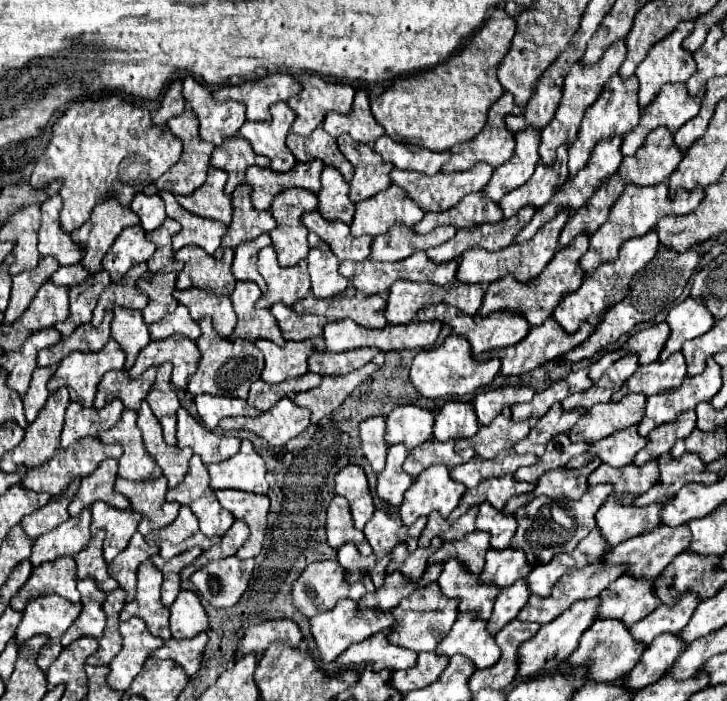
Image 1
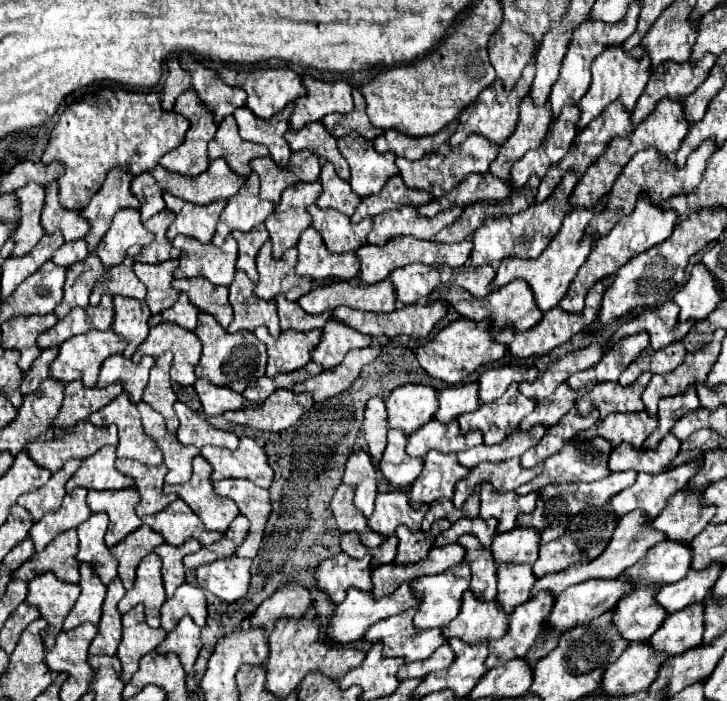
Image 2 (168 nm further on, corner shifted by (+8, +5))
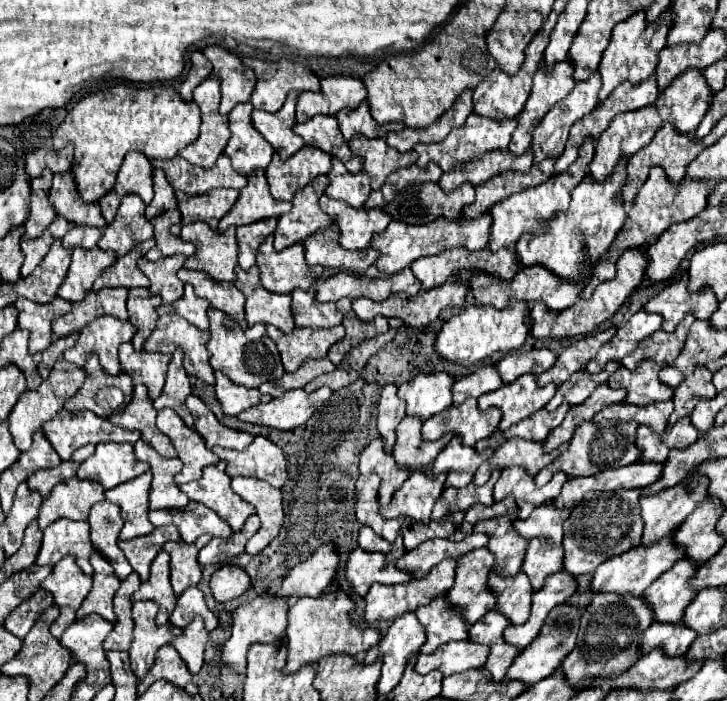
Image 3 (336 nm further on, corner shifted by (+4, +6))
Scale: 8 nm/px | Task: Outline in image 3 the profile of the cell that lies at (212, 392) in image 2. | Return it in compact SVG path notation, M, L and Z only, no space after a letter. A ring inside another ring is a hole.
M216 370L216 396L222 404L222 410L226 414L240 414L246 408L252 408L256 404L260 404L260 390L248 390L244 386L236 386L230 378L224 378L224 374L220 374L220 370Z

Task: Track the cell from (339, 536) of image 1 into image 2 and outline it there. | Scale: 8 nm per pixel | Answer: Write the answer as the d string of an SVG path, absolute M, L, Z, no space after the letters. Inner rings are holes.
M340 485L330 501L330 509L334 513L334 519L336 519L336 525L338 525L338 531L346 533L346 531L354 531L360 535L360 541L366 545L366 547L378 547L384 537L382 535L376 535L374 531L368 529L366 525L366 517L354 507L352 503L352 497L354 497L354 489L348 487L348 485Z

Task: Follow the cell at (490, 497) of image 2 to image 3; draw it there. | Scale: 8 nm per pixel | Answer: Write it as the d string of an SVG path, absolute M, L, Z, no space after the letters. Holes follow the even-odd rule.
M504 468L500 480L494 486L494 500L504 500L506 496L514 496L518 510L520 510L520 518L528 518L530 512L540 506L544 500L554 498L560 494L562 484L568 480L568 476L564 472L556 472L554 478L538 488L534 484L534 478L530 474L526 474L524 468Z

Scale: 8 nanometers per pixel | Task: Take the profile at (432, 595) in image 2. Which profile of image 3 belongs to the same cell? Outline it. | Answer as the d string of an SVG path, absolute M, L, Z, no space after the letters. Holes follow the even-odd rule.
M476 548L458 560L456 582L448 590L452 606L462 608L466 622L478 622L496 604L496 592L488 586L488 574L494 566L494 554L488 548Z

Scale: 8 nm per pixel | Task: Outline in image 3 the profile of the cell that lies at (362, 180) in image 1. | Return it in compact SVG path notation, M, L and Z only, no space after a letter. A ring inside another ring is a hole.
M352 138L348 146L354 154L364 158L364 170L372 180L372 190L380 190L390 172L412 166L416 162L414 150L400 154L396 148L386 144L386 138Z

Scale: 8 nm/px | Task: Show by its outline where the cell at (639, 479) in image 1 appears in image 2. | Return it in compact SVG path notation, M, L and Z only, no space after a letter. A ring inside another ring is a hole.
M666 435L654 449L634 449L632 445L622 443L620 447L612 449L608 457L608 469L612 473L616 471L644 471L648 475L656 475L664 471L664 467L670 463L680 449L680 441L674 435Z

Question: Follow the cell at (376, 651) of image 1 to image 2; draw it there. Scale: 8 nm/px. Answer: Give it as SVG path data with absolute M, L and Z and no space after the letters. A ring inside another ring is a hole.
M408 609L400 615L374 623L362 639L368 643L384 643L384 655L402 657L406 663L424 661L434 649L448 643L440 629L416 631L412 625L416 609Z

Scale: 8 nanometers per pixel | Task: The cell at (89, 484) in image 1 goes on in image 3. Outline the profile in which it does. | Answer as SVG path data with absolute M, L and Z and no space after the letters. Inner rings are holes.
M102 442L96 446L94 456L84 460L78 468L78 478L96 480L106 490L116 488L148 470L146 462L136 460L134 446L128 442Z

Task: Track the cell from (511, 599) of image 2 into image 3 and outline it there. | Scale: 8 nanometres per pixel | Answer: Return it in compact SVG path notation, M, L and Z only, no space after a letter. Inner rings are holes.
M530 540L530 548L526 552L522 570L530 576L534 590L542 588L544 578L550 572L556 572L562 568L562 558L564 558L562 546L552 546L552 542L532 542Z

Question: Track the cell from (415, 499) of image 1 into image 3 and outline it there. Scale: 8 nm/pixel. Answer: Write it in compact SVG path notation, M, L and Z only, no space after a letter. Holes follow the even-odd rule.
M452 438L448 446L438 454L433 464L433 471L441 471L448 474L446 486L456 486L462 488L472 482L474 472L482 462L486 462L492 456L494 450L482 450L478 452L476 448L464 446L460 438Z

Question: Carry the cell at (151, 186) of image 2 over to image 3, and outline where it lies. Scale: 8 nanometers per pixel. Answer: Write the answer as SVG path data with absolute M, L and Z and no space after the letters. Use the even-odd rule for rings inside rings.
M154 170L154 200L146 206L146 218L152 220L158 214L162 214L164 210L176 208L176 196L174 196L174 188L168 184L168 180L164 178L162 170Z

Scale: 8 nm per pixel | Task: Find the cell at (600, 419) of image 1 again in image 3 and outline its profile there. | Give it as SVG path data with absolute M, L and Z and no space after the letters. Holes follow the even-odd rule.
M652 360L640 362L640 366L636 366L636 370L628 370L628 368L620 366L610 376L608 382L616 388L628 390L628 396L626 396L628 404L644 406L648 402L670 400L674 396L674 388L660 382L660 378L658 378L660 368L662 366L652 362Z

